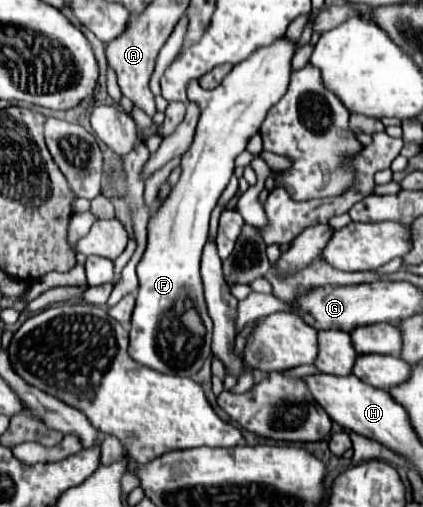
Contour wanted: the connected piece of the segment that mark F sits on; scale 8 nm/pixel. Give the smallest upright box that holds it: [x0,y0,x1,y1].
[129,37,297,377]

